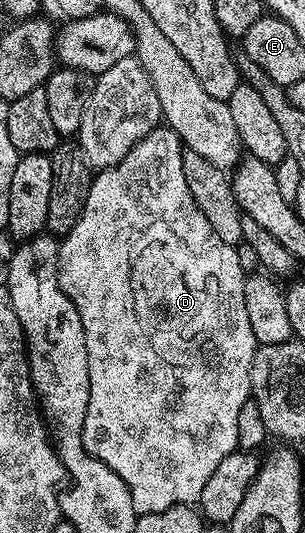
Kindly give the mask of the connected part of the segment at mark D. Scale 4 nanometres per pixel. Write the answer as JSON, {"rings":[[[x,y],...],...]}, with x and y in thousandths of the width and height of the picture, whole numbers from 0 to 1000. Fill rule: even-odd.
{"rings":[[[525,238],[489,253],[475,253],[475,261],[449,266],[423,283],[423,291],[410,291],[410,298],[397,298],[370,313],[321,319],[308,326],[279,373],[279,388],[266,396],[252,418],[243,426],[220,432],[193,462],[193,529],[200,531],[200,546],[213,546],[213,553],[226,553],[239,576],[252,576],[252,591],[266,591],[266,614],[279,614],[279,651],[292,666],[292,764],[279,771],[279,801],[272,803],[279,846],[292,854],[305,854],[331,869],[344,869],[344,876],[357,876],[357,884],[380,887],[410,906],[410,914],[423,914],[423,929],[436,936],[436,951],[446,964],[456,966],[541,959],[570,947],[636,949],[652,938],[659,921],[672,921],[672,906],[685,906],[685,891],[698,891],[698,884],[711,884],[725,861],[738,861],[738,854],[774,848],[777,779],[787,775],[800,756],[823,745],[823,683],[843,653],[830,614],[816,614],[816,583],[803,583],[803,531],[797,529],[803,514],[790,493],[777,493],[777,465],[725,448],[711,448],[711,439],[698,433],[698,426],[685,426],[685,411],[672,411],[672,403],[659,403],[659,396],[646,396],[646,381],[633,381],[633,366],[620,366],[620,349],[607,345],[607,319],[593,315],[600,281],[603,274],[574,248],[554,238]]]}

